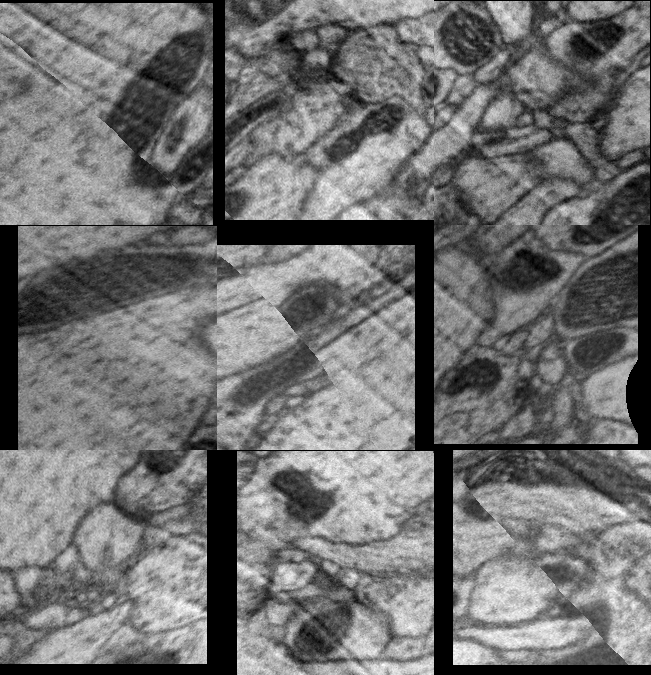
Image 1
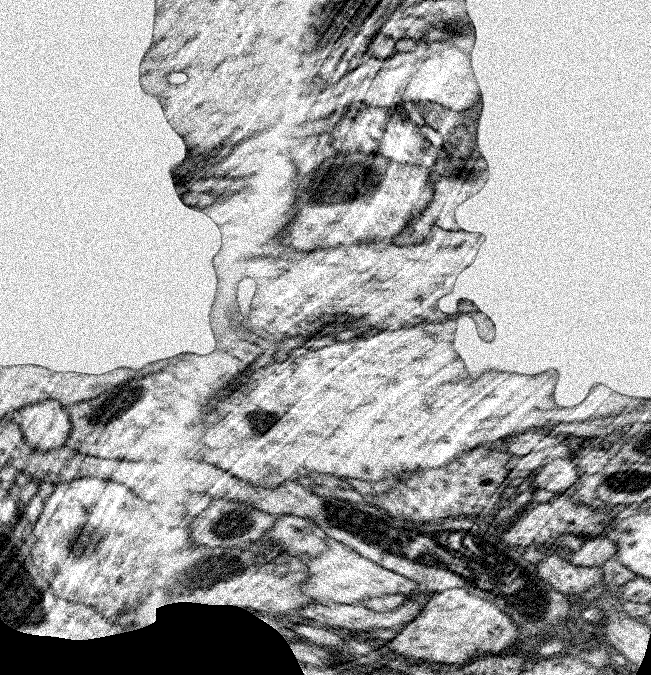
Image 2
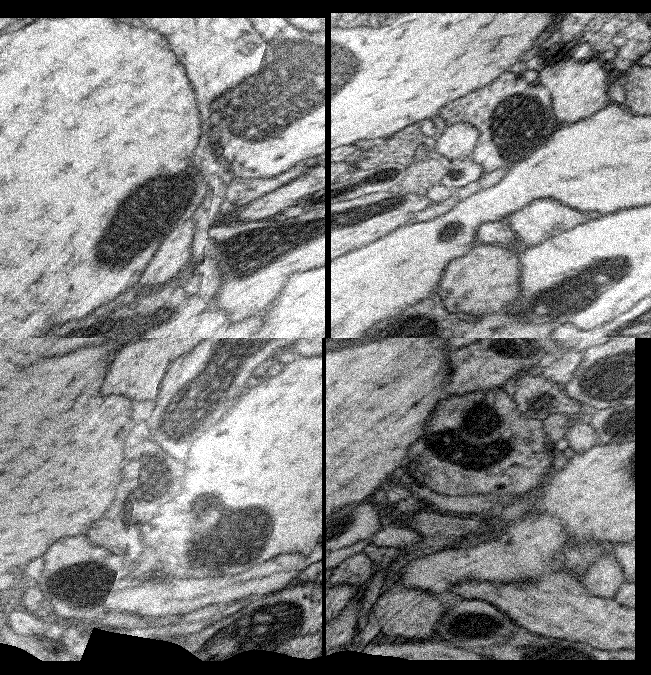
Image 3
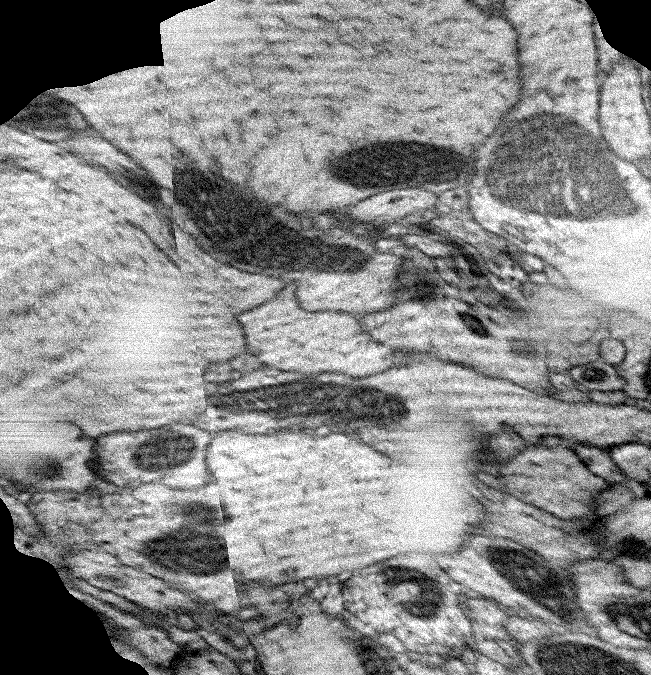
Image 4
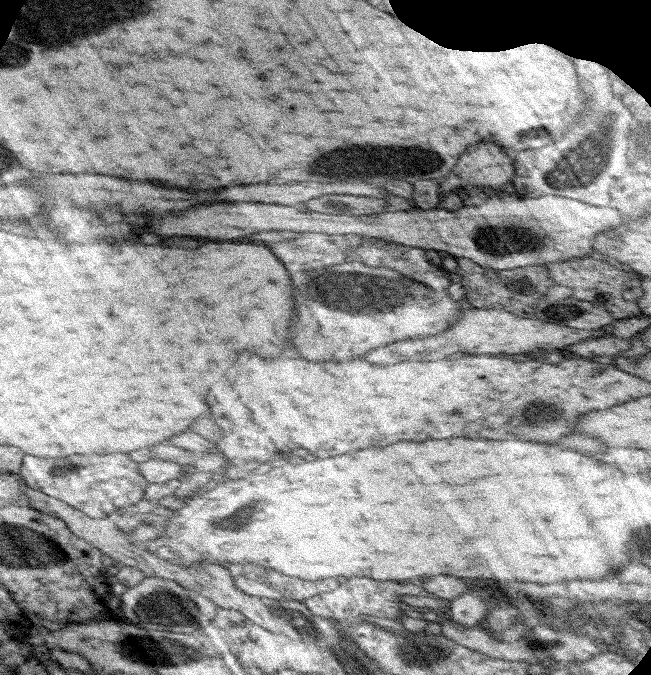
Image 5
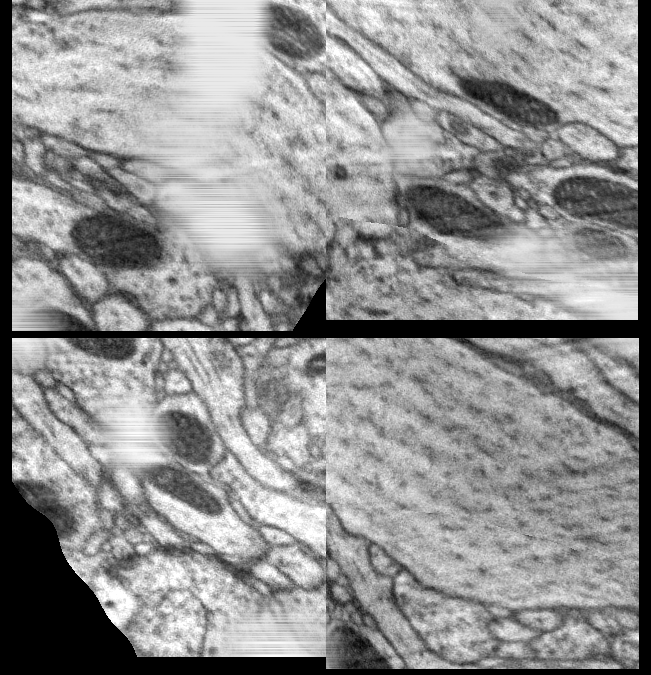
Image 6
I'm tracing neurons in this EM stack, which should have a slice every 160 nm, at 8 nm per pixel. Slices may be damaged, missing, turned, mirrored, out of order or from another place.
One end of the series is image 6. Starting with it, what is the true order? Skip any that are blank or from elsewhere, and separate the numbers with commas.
6, 5, 2, 1, 4, 3

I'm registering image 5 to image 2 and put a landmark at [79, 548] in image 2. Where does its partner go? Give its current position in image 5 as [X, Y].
[2, 549]

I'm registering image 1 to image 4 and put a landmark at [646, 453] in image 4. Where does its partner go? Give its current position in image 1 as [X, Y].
[494, 123]

